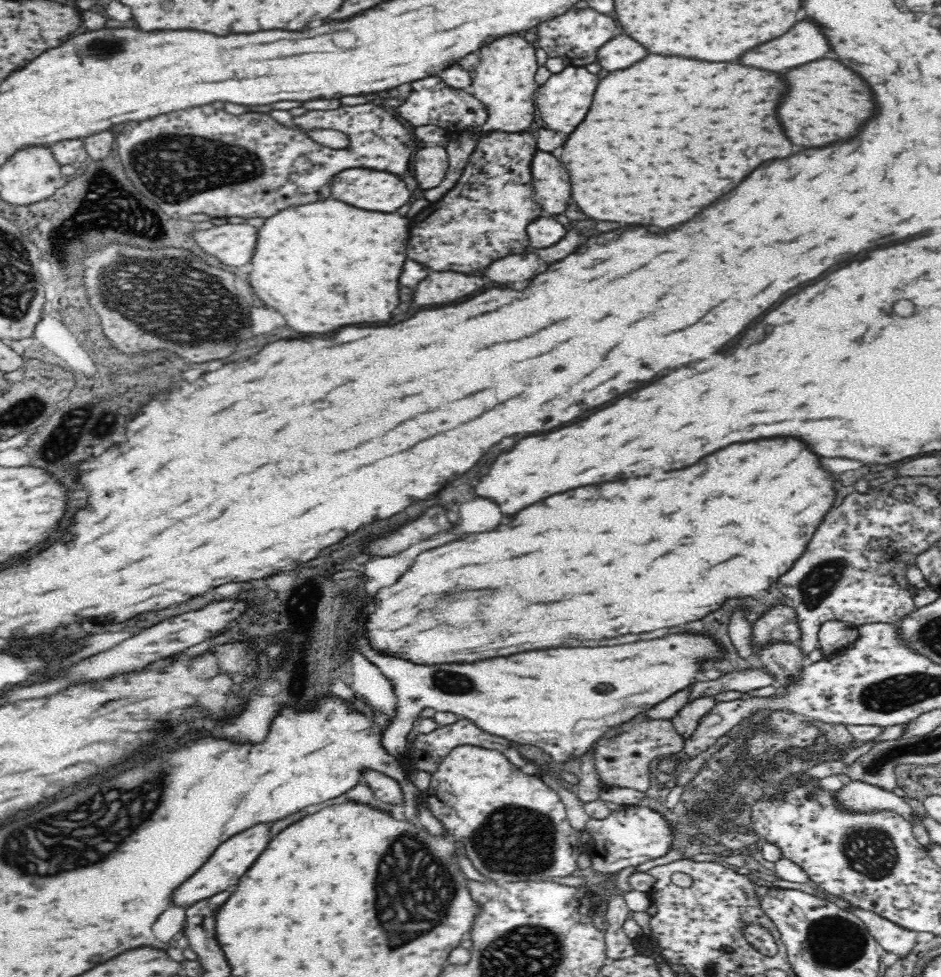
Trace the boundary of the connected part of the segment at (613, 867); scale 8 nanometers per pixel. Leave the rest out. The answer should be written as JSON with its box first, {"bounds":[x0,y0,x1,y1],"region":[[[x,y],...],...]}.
{"bounds":[586,806,675,874],"region":[[[626,806],[624,810],[614,810],[604,820],[589,819],[586,829],[593,840],[587,846],[587,851],[592,858],[592,868],[598,874],[618,873],[622,868],[637,867],[667,855],[675,834],[671,823],[660,812],[644,806]]]}

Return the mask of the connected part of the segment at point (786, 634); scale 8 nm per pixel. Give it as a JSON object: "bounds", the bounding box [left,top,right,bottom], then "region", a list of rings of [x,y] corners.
{"bounds":[752,600,800,648],"region":[[[783,600],[772,604],[752,624],[753,646],[760,648],[770,642],[794,642],[800,640],[800,627],[795,608]]]}

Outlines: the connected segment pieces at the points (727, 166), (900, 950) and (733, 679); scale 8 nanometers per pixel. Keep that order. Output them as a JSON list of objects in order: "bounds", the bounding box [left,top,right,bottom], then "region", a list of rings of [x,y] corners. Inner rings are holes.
[{"bounds":[560,54,794,228],"region":[[[648,54],[644,60],[636,62],[636,66],[608,74],[606,78],[600,80],[594,100],[592,100],[592,108],[588,110],[584,122],[576,126],[576,130],[568,136],[568,140],[560,148],[562,150],[560,162],[570,172],[574,202],[590,218],[606,220],[606,222],[626,222],[626,224],[668,228],[668,226],[692,220],[702,208],[706,208],[716,198],[730,192],[732,188],[736,188],[742,182],[742,178],[746,178],[762,162],[774,160],[774,158],[786,158],[794,152],[794,146],[782,134],[782,128],[776,118],[776,106],[782,94],[784,94],[784,82],[780,74],[758,70],[758,68],[748,68],[742,64],[728,64],[728,62],[700,62],[700,60],[690,60],[690,58],[668,58],[668,56],[664,58],[658,54],[656,56]]]},{"bounds":[846,905,916,961],"region":[[[850,905],[846,910],[850,910],[864,921],[868,933],[876,939],[882,953],[896,954],[898,959],[903,961],[914,948],[916,933],[909,932],[894,922],[857,906]]]},{"bounds":[689,665,776,700],"region":[[[751,665],[744,668],[744,670],[734,670],[722,674],[717,679],[699,679],[691,685],[691,693],[689,700],[694,700],[698,696],[712,696],[718,692],[728,692],[728,690],[740,690],[740,692],[748,692],[754,688],[764,688],[776,682],[776,677],[765,670],[760,668],[759,665]]]}]

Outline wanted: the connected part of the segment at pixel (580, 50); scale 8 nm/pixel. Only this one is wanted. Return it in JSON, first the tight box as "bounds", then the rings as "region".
{"bounds":[535,8,620,66],"region":[[[584,8],[568,10],[566,14],[540,24],[536,34],[535,45],[543,48],[550,58],[561,58],[568,66],[586,66],[596,62],[596,50],[620,34],[620,28],[616,30],[616,22],[610,16],[600,14],[592,8]]]}

